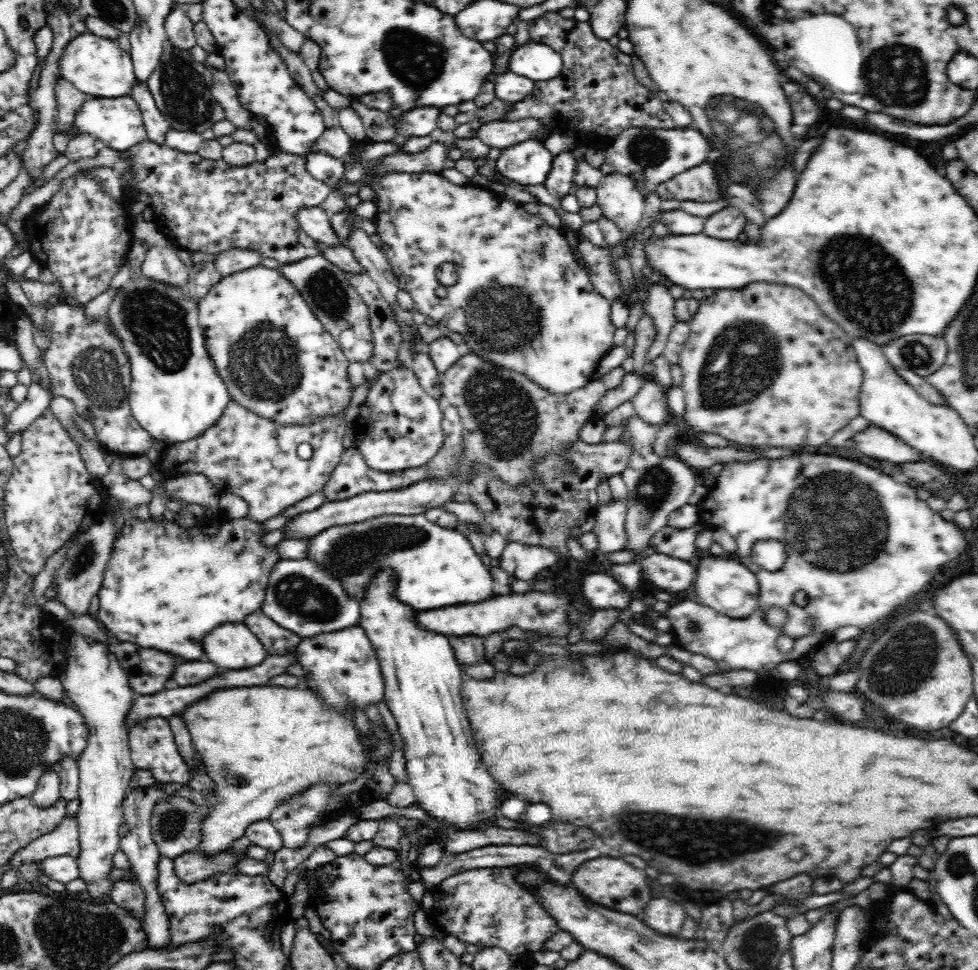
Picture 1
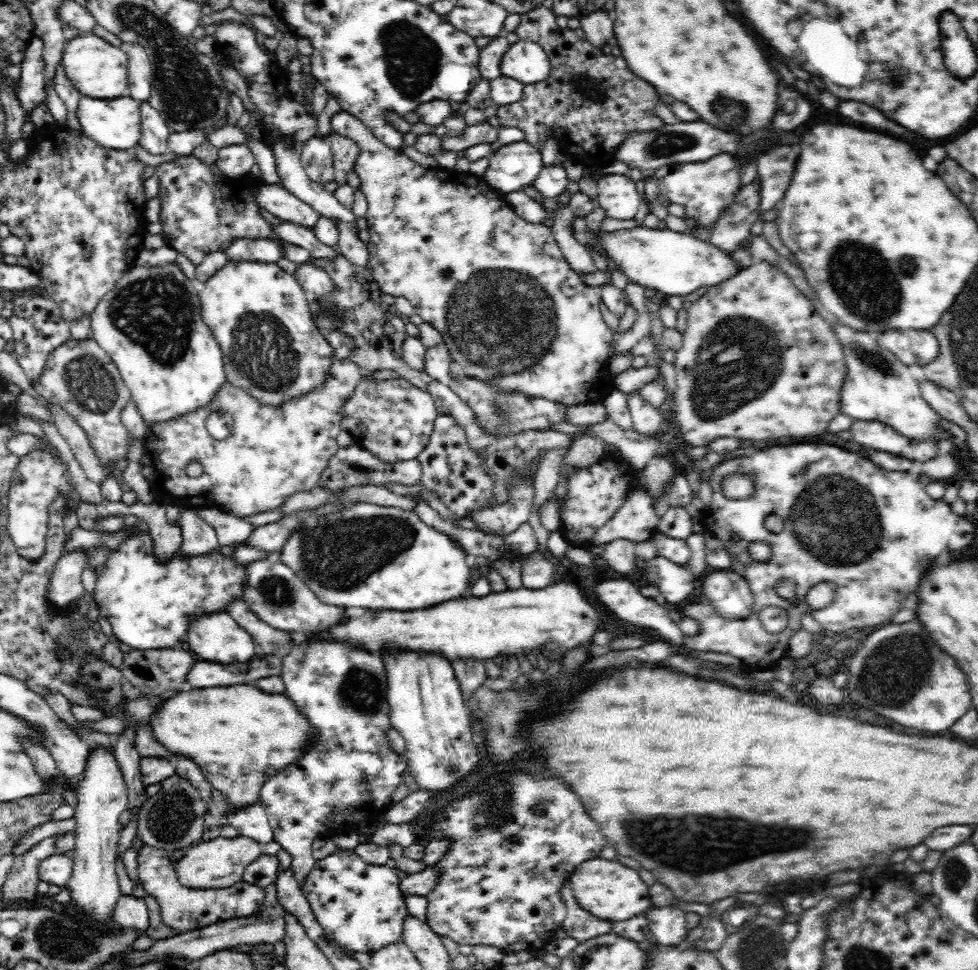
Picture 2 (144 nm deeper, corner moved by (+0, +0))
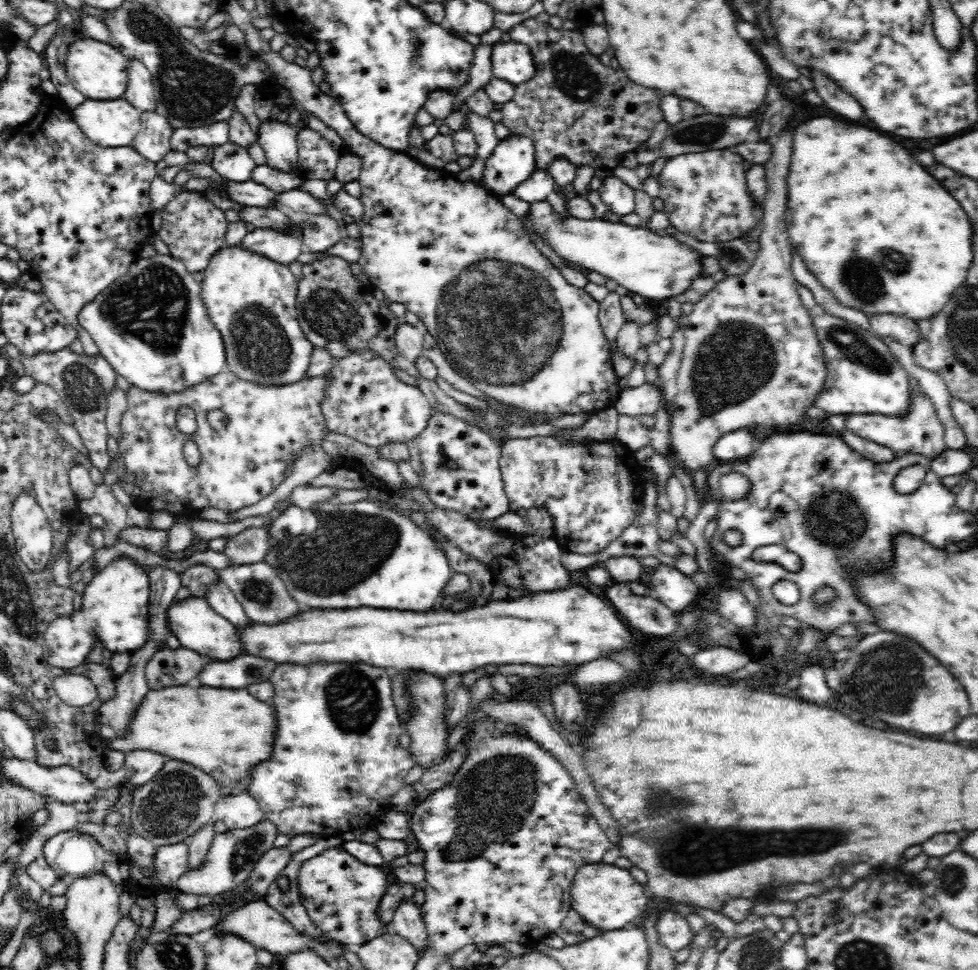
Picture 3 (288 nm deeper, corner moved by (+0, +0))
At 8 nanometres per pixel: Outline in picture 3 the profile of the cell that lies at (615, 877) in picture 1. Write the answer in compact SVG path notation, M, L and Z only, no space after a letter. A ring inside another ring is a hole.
M588 864L580 868L580 872L572 882L570 898L572 898L572 912L576 912L578 918L584 920L584 924L588 924L590 928L602 934L636 926L636 920L650 906L648 902L650 898L646 896L642 884L638 884L628 874L628 870L622 870L610 864Z

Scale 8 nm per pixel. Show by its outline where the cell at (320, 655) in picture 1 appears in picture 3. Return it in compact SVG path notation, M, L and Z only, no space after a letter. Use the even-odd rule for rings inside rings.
M282 664L274 670L270 676L272 688L274 688L274 698L272 698L272 708L276 712L276 736L272 742L272 752L270 758L252 768L252 780L246 788L246 792L258 800L260 808L264 810L266 818L278 828L280 834L288 834L290 838L300 836L300 834L320 834L320 832L330 832L330 836L342 836L348 830L364 830L364 828L376 828L384 816L392 810L392 798L404 784L404 776L412 766L416 766L416 760L408 748L402 748L398 738L408 732L406 726L402 726L394 700L392 700L392 672L390 670L380 670L372 668L368 664L316 664L316 666L296 666L296 664Z

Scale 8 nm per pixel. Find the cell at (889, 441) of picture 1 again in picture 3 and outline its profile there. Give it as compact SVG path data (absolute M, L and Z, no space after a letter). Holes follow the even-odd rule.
M910 388L910 406L908 406L906 416L898 418L898 416L888 416L888 414L852 414L852 416L846 416L846 430L866 440L878 442L884 448L890 448L894 454L912 452L912 454L920 454L924 458L934 460L942 452L948 450L946 440L944 440L944 426L938 418L936 406L928 398L928 394L916 388Z

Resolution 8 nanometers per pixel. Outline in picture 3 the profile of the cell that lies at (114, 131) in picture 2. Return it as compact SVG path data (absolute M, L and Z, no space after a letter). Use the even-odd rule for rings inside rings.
M86 100L72 110L76 124L98 146L130 146L142 128L142 112L128 100Z

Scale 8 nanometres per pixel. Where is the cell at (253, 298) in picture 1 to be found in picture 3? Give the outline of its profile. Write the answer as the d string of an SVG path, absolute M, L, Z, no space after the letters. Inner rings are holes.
M234 244L234 246L218 248L218 252L212 254L208 268L202 270L202 274L206 278L202 280L200 296L206 304L208 318L222 332L222 338L226 344L228 368L242 380L256 382L256 384L280 386L280 384L296 384L304 380L306 370L310 366L310 356L314 352L314 346L306 340L304 332L300 330L298 318L296 318L298 278L294 276L290 266L270 260L248 248L242 248L240 244Z

